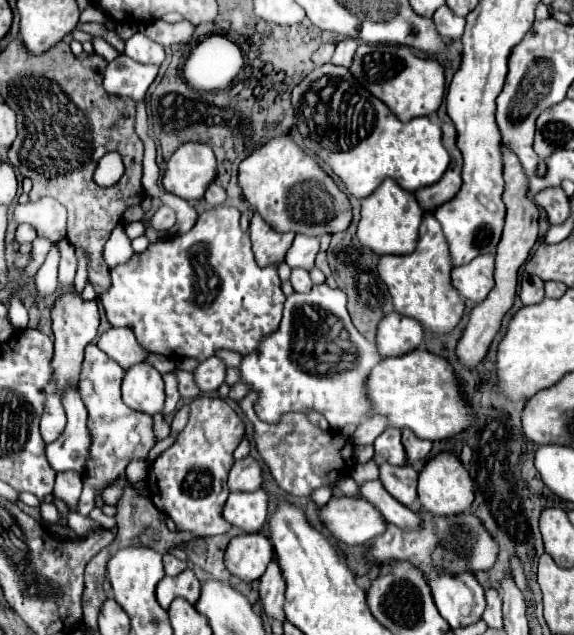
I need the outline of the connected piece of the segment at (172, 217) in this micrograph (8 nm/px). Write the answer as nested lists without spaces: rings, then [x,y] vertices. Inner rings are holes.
[[[162,205],[162,207],[152,215],[150,223],[152,223],[156,229],[160,229],[160,231],[170,231],[170,229],[174,227],[174,223],[176,223],[176,213],[174,213],[174,209]]]

